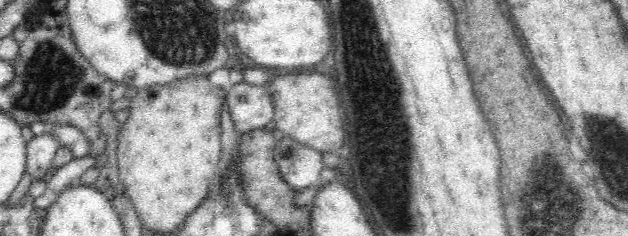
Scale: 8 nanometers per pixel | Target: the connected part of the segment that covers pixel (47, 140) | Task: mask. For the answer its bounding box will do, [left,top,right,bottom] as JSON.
[26,131,59,181]

